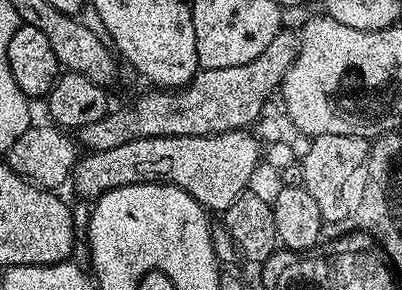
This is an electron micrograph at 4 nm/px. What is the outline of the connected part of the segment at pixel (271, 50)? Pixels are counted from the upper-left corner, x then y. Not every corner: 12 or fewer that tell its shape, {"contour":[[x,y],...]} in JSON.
{"contour":[[289,30],[243,66],[201,68],[76,129],[89,152],[152,136],[248,129],[299,40]]}

